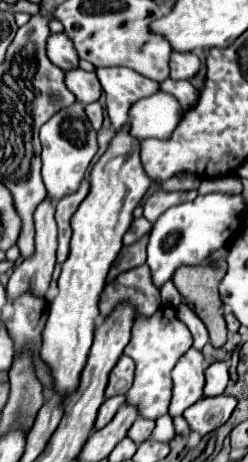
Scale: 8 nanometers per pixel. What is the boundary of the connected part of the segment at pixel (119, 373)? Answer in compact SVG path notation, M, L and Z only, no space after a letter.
M122 355L116 363L116 367L110 371L108 377L108 387L104 391L106 397L114 397L114 395L124 395L130 387L132 387L132 379L134 379L134 361L126 355Z

